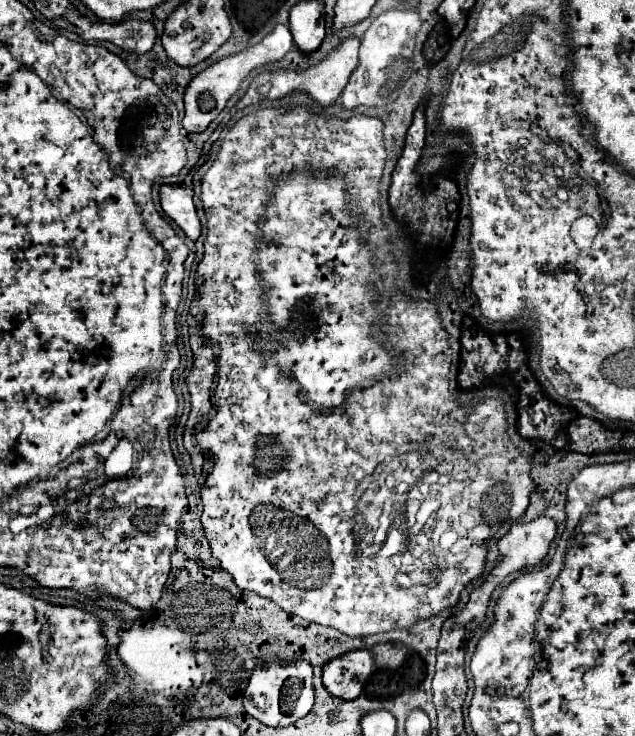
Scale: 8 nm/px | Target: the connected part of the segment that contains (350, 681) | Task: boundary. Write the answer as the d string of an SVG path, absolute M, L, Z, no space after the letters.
M352 650L324 666L322 682L324 688L336 698L352 700L362 694L364 682L374 670L374 660L370 650Z

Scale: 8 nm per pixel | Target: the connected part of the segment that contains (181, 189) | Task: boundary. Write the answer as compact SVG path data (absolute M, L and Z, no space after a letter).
M190 180L182 182L178 188L162 186L160 202L162 202L162 210L184 230L184 234L192 242L196 242L198 236L200 236L200 220L196 216L192 192L188 192L190 186L192 186Z

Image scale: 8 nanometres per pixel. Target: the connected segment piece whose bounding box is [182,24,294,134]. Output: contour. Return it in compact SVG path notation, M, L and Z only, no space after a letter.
M276 26L260 44L248 48L248 50L242 50L240 54L234 54L234 56L228 56L224 60L220 60L218 64L206 68L204 72L200 72L198 76L192 78L190 86L186 88L186 94L184 94L184 106L186 106L186 116L182 120L184 124L184 130L188 134L200 134L208 128L208 124L224 110L226 102L230 100L230 96L234 96L240 88L240 84L244 82L244 78L264 66L264 64L274 64L274 62L280 62L290 50L294 48L294 40L292 40L292 34L288 30L288 26Z

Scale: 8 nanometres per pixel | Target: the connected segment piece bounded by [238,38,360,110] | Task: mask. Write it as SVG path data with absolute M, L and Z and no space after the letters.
M348 38L348 40L344 40L334 52L330 52L324 62L320 62L320 64L314 66L314 68L308 68L308 70L304 70L304 72L290 72L290 70L286 70L286 72L260 74L260 76L252 82L248 94L238 102L238 110L244 108L244 106L248 106L248 104L256 104L256 102L262 100L260 94L258 94L258 86L264 84L264 82L270 82L270 84L272 84L272 86L270 86L270 92L268 92L268 100L280 100L280 98L286 98L288 94L292 94L292 92L298 90L298 92L306 92L306 94L308 94L314 102L318 102L320 106L330 106L330 104L334 104L334 102L338 100L338 96L342 94L344 86L348 84L352 70L354 70L356 64L358 64L358 46L360 46L360 40L358 40L358 38Z

